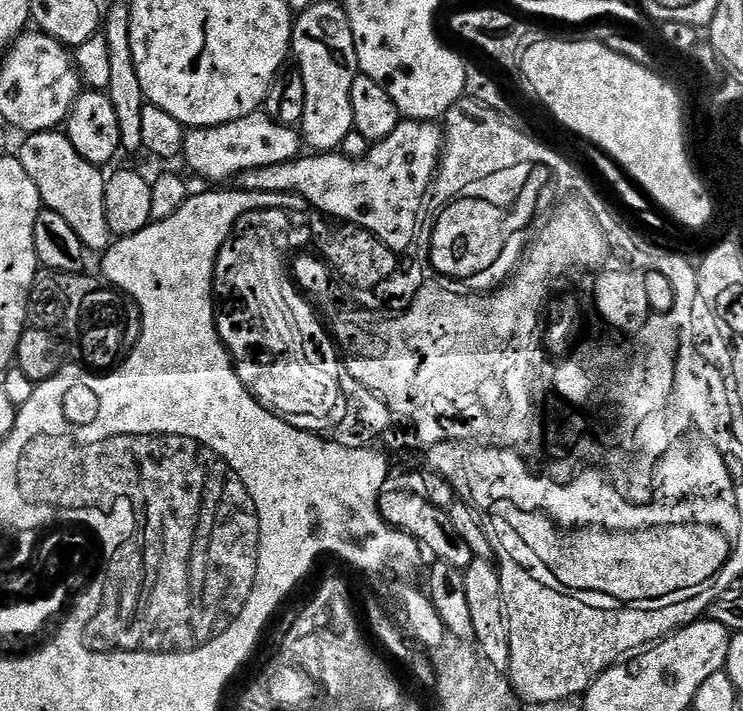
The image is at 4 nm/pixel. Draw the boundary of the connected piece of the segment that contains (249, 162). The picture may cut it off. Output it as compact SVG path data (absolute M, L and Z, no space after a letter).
M263 111L252 112L246 118L238 118L229 124L220 124L217 128L194 128L185 135L182 160L194 171L208 180L228 180L246 170L265 168L275 164L284 164L287 160L297 159L302 152L302 136L295 127L274 122Z

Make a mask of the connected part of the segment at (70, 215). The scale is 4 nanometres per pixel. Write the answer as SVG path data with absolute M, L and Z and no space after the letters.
M63 131L34 132L23 139L24 145L18 151L18 158L34 186L38 186L41 205L47 211L62 214L62 218L74 226L74 234L78 234L89 253L103 253L114 240L107 224L106 176L100 173L103 171L97 165L86 162L86 158L74 150Z

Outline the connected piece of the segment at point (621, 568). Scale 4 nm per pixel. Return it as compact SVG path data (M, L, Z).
M686 524L686 525L672 525L669 528L653 528L652 531L638 531L638 532L613 532L604 536L604 576L590 576L590 560L582 560L582 556L574 556L574 550L568 550L568 552L560 552L560 556L556 556L556 552L552 552L552 567L549 568L552 571L552 575L558 578L558 582L562 582L572 592L601 592L605 590L607 592L616 592L618 596L624 597L624 599L636 600L643 599L647 596L656 596L658 588L664 588L664 590L676 590L680 586L695 586L700 584L700 580L708 580L708 576L712 576L712 572L716 572L716 568L720 568L720 560L724 560L724 540L720 540L720 532L716 528L711 528L706 524Z

